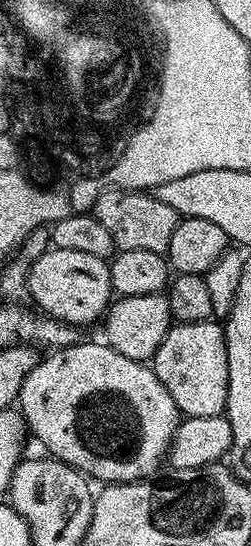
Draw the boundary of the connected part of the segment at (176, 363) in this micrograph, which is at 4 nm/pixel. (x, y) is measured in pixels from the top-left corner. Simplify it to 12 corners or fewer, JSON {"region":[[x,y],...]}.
{"region":[[173,323],[150,367],[185,417],[219,416],[226,338]]}

